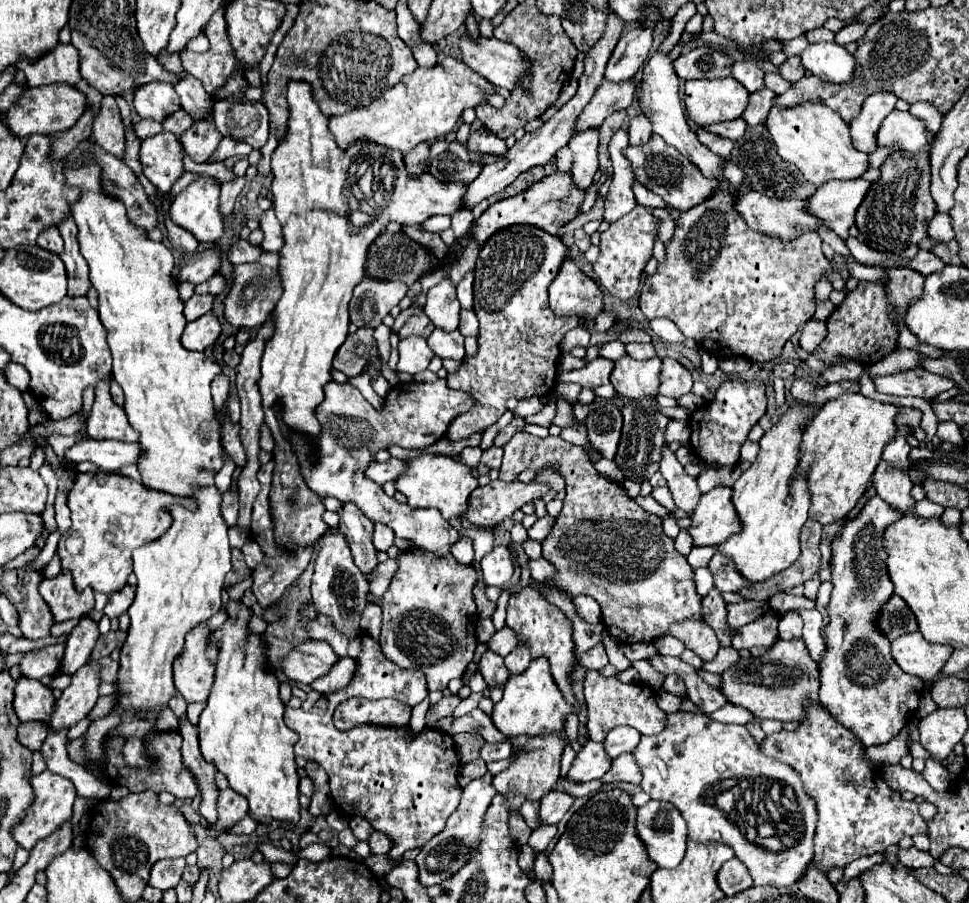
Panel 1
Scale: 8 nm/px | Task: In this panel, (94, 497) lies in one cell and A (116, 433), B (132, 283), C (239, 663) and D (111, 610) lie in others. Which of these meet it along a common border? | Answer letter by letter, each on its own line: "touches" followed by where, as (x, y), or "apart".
A: apart
B: touches (167, 512)
C: apart
D: touches (119, 589)

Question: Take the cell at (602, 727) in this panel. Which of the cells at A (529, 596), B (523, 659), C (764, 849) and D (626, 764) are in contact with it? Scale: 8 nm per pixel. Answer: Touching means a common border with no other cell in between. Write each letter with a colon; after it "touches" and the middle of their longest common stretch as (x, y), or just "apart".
A: touches (587, 721)
B: apart
C: touches (659, 731)
D: apart

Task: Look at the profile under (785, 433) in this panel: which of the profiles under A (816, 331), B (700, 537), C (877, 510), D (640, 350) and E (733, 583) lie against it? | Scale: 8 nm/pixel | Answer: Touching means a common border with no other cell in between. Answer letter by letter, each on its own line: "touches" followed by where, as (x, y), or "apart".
A: apart
B: touches (735, 516)
C: apart
D: apart
E: touches (734, 567)

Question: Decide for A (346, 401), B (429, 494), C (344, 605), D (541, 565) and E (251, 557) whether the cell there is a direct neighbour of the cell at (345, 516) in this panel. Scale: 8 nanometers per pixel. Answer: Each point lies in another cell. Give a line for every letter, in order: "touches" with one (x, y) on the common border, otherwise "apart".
A: touches (361, 510)
B: apart
C: touches (350, 551)
D: apart
E: apart

